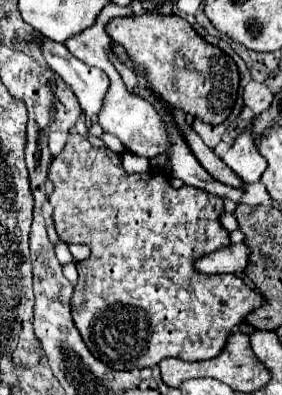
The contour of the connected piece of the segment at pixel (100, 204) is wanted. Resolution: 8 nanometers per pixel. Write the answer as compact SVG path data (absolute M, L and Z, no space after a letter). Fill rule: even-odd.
M72 133L68 137L66 147L62 149L62 153L58 157L54 157L52 165L50 165L50 173L48 179L52 181L52 193L50 193L50 205L54 209L54 225L56 231L60 235L62 241L66 243L86 243L92 249L90 259L76 263L78 267L78 283L84 283L84 295L78 297L78 289L72 297L72 317L76 319L76 327L86 343L86 347L92 351L92 355L96 355L102 363L106 363L108 367L116 369L116 371L130 371L130 369L142 369L142 367L154 367L158 365L162 359L166 357L180 357L184 361L202 361L202 359L214 359L218 357L226 343L228 337L236 331L236 327L246 319L246 315L250 315L252 311L256 311L258 307L264 305L264 297L260 293L256 293L254 289L250 289L240 277L236 275L204 275L198 273L194 267L194 261L200 259L202 255L210 255L222 247L228 247L230 243L230 235L228 231L222 227L220 223L220 215L224 211L224 201L216 195L208 195L206 191L200 191L196 187L180 187L174 189L168 181L166 175L158 173L158 171L148 171L148 173L126 173L122 167L122 157L110 149L96 149L90 145L90 141L86 141L86 137Z

